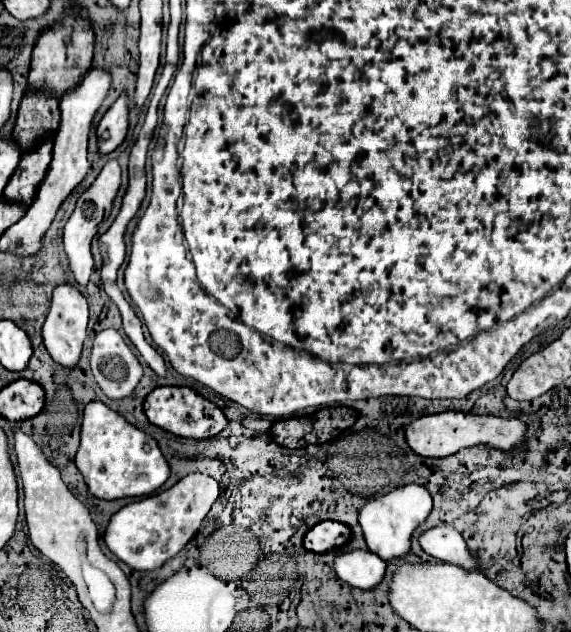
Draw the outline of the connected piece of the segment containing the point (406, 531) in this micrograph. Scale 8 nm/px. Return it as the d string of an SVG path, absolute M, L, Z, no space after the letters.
M407 484L373 502L367 502L359 512L359 524L363 528L369 550L381 556L383 560L393 560L403 558L411 552L411 536L419 528L419 524L425 522L429 512L431 512L429 492L419 484Z

